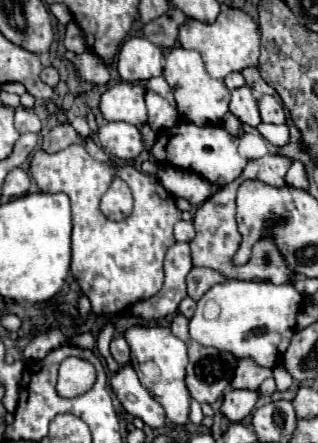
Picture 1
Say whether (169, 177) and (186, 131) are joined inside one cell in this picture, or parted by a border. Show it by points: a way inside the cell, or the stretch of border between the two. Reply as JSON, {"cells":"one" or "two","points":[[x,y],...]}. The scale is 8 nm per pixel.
{"cells":"two","points":[[160,165],[179,168],[181,171],[195,172],[197,175],[208,180],[209,183],[216,184],[219,188]]}

